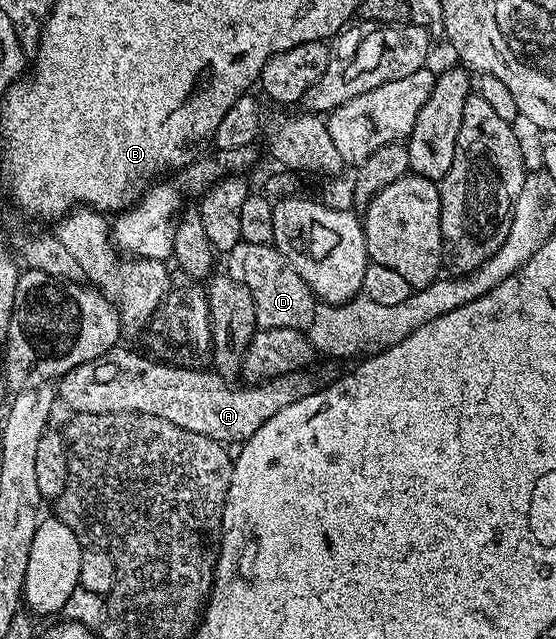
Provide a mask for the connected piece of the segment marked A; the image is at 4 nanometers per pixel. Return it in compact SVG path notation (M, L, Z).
M117 344L107 350L102 356L90 360L86 364L78 364L78 368L70 368L58 380L59 401L68 405L73 415L77 414L149 414L162 420L170 420L178 424L186 432L198 432L198 436L212 438L225 444L243 444L250 436L254 436L262 424L282 408L310 396L320 389L322 382L311 373L311 369L295 370L277 378L269 378L259 384L241 385L241 390L231 381L225 380L219 374L208 368L189 368L174 366L163 360L155 362L136 350L123 350L123 345Z

